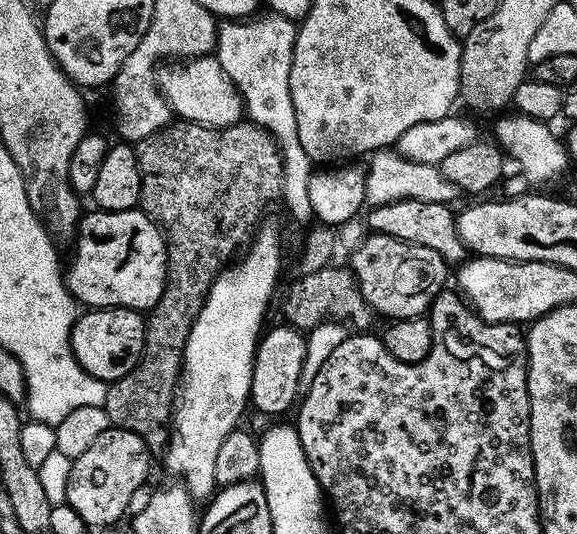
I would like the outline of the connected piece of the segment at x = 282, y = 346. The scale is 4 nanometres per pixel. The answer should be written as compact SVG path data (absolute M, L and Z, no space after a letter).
M289 324L281 325L271 330L269 327L259 337L258 351L254 354L249 405L262 414L282 414L300 398L300 374L304 368L307 335Z

